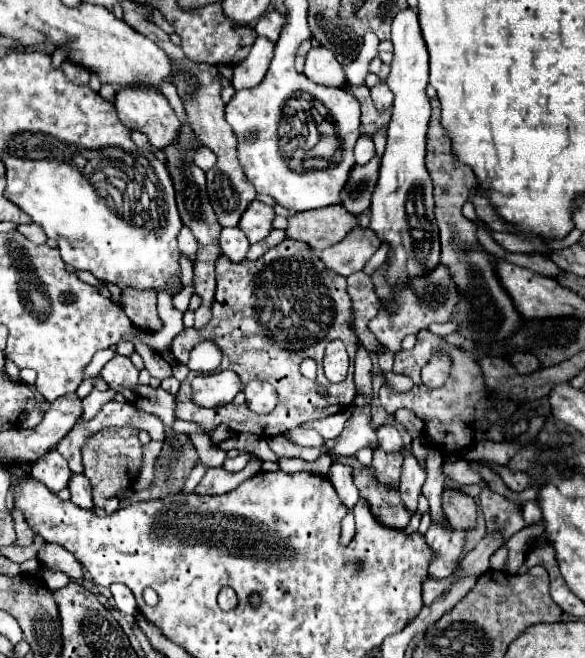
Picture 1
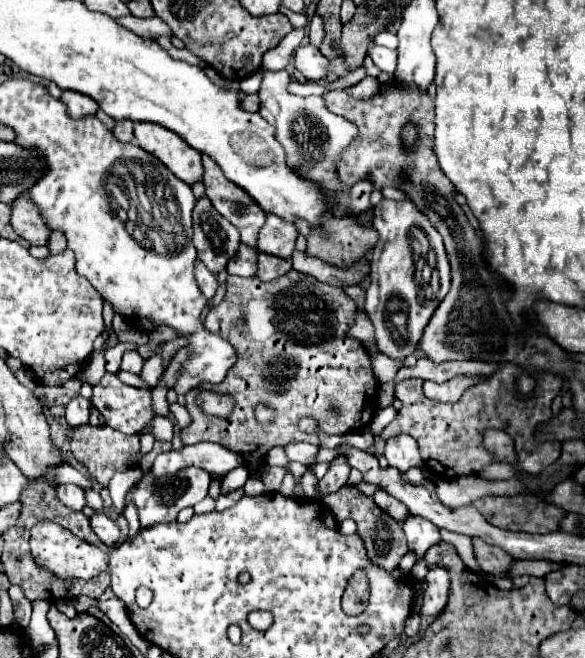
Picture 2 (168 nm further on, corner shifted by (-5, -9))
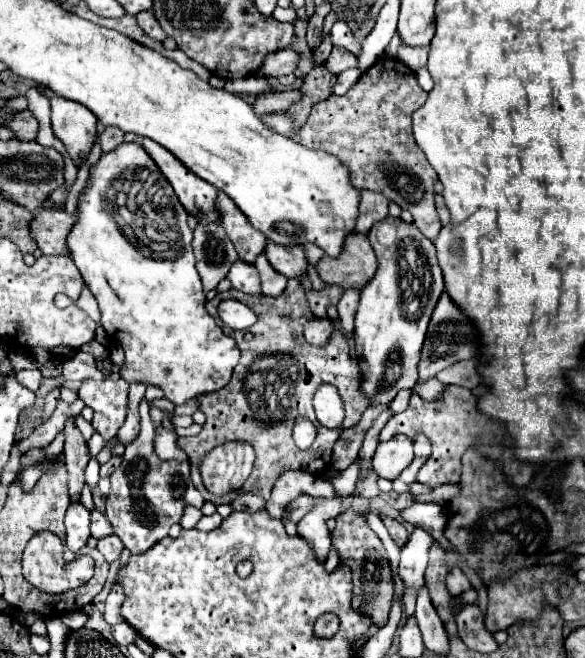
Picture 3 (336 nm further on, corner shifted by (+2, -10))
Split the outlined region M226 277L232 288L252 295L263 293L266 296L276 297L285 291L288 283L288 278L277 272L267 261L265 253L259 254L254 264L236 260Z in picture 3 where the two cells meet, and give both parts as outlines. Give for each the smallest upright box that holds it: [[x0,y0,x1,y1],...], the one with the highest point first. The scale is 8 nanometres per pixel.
[[254,253,288,297],[226,259,262,294]]

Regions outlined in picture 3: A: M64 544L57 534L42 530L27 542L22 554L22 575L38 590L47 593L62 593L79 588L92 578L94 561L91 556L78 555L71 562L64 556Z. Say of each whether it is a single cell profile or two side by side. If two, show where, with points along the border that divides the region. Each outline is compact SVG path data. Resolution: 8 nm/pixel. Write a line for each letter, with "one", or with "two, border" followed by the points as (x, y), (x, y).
A: one

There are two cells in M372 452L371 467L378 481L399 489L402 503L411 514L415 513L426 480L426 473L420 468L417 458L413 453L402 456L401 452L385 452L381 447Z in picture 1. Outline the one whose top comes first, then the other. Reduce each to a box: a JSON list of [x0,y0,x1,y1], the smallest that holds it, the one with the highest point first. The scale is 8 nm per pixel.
[[371,447,403,488],[397,453,426,514]]

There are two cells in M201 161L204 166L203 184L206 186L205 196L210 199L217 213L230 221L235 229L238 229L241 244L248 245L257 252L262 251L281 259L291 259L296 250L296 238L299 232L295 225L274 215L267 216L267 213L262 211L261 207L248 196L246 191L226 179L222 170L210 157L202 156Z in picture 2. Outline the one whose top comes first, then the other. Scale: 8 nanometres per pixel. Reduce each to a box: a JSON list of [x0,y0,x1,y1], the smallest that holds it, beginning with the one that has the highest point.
[[201,156,267,250],[258,215,299,259]]

